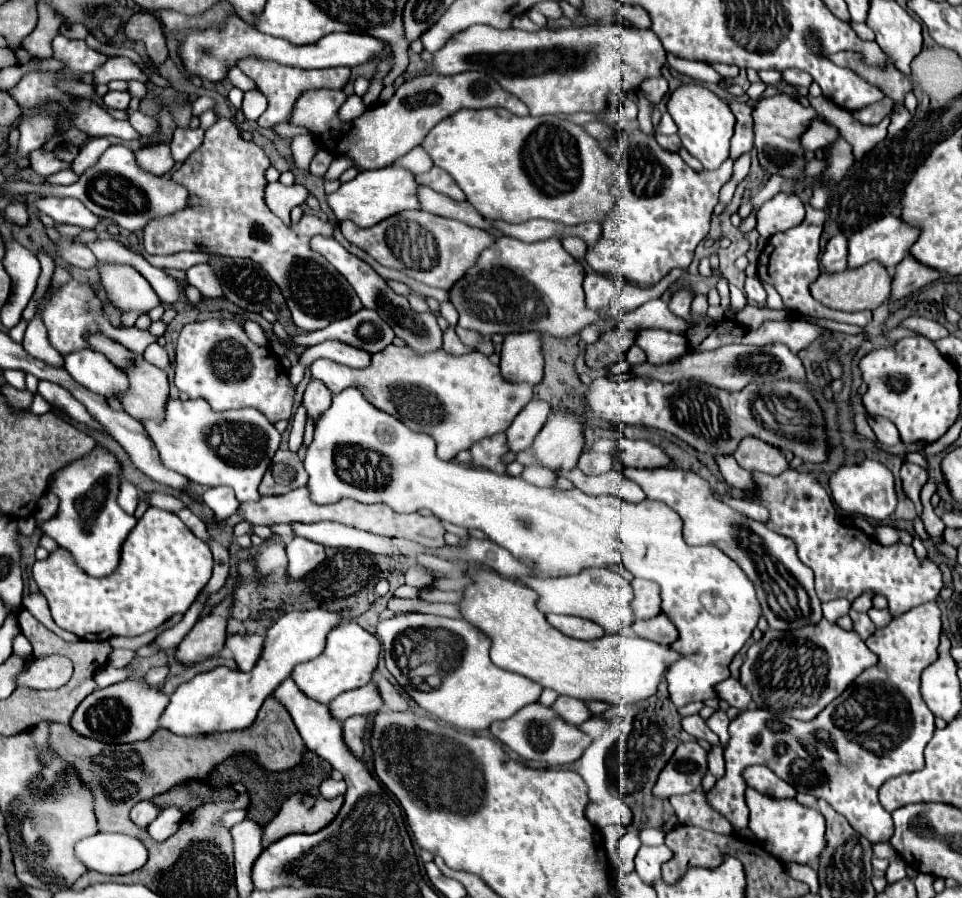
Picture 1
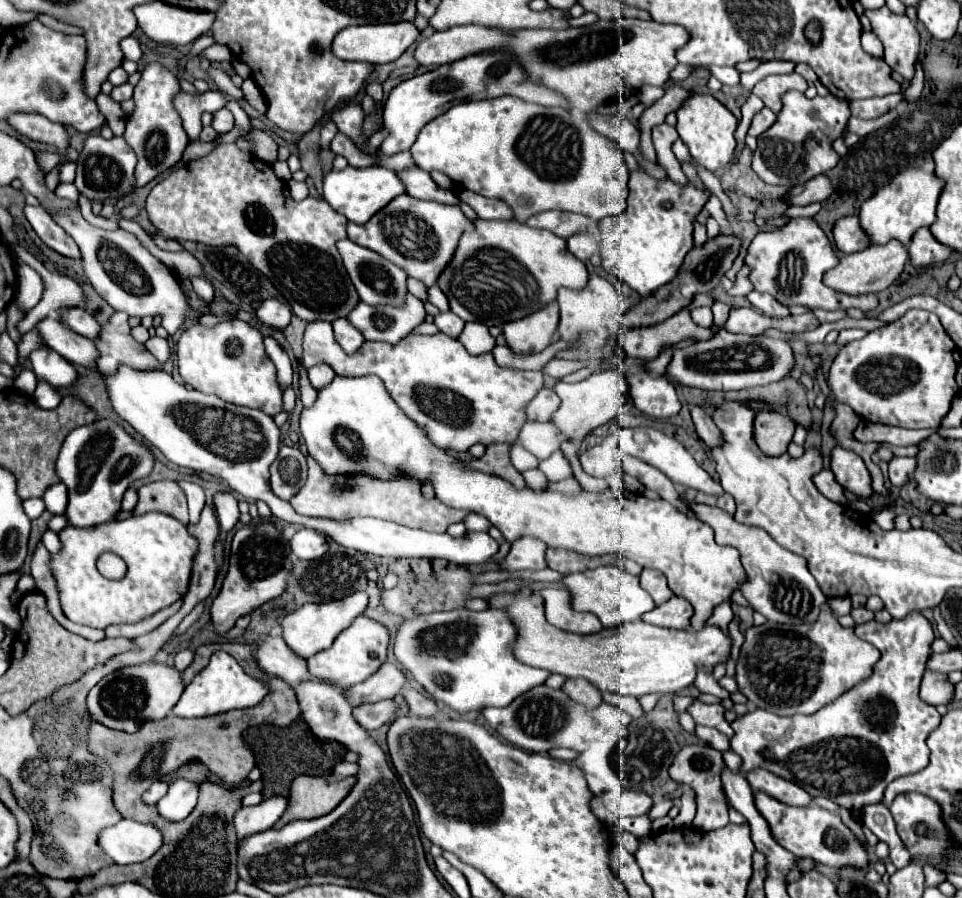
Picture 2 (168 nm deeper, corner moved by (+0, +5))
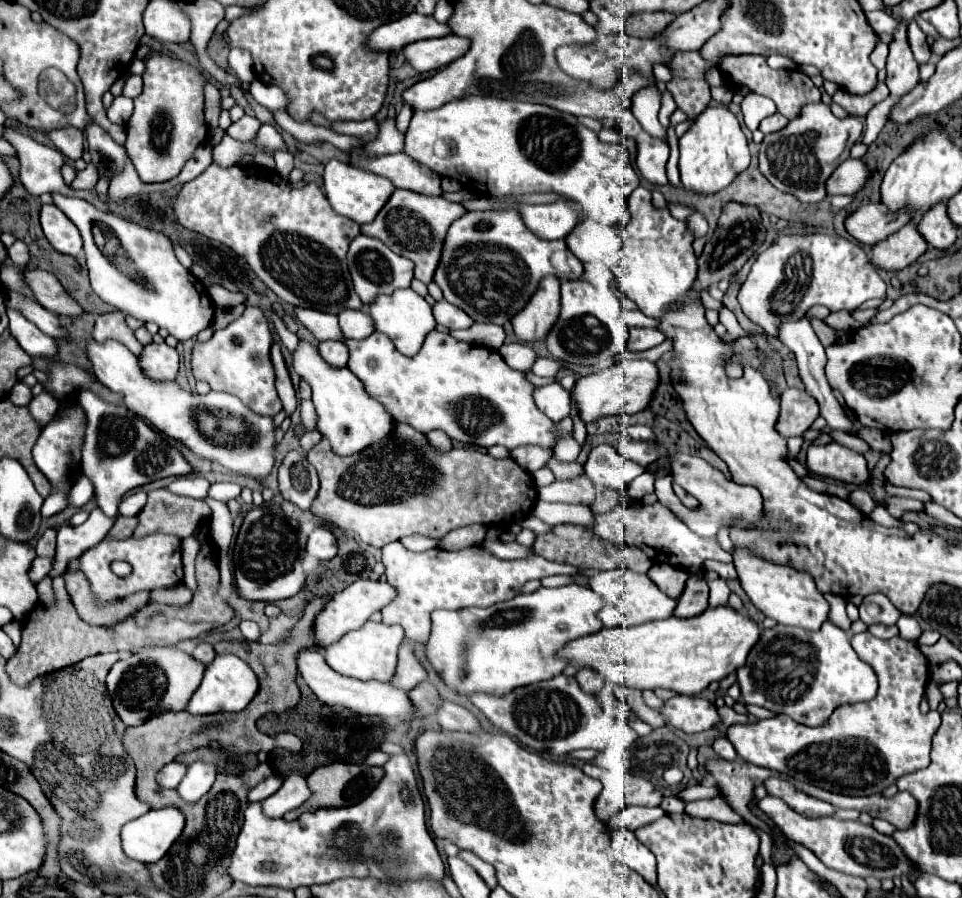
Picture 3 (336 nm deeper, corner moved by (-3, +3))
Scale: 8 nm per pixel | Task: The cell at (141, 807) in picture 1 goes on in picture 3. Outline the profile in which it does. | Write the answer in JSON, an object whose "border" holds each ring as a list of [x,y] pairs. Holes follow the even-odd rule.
{"border":[[[171,761],[171,763],[167,763],[167,765],[157,773],[157,781],[159,781],[161,787],[175,789],[175,787],[181,783],[181,779],[185,777],[185,773],[187,773],[187,765],[177,763],[177,761]]]}

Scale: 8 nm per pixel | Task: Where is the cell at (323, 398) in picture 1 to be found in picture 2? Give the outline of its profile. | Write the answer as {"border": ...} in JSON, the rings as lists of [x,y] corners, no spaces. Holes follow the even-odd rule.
{"border":[[[316,365],[316,367],[310,367],[308,369],[308,379],[312,383],[312,387],[318,391],[326,385],[330,385],[330,381],[336,377],[336,373],[328,367],[328,365]]]}

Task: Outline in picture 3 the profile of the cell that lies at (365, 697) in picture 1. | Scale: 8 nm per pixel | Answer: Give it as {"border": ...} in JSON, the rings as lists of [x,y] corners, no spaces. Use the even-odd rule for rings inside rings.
{"border":[[[403,643],[399,649],[399,665],[397,665],[397,673],[393,677],[393,685],[401,687],[405,691],[411,691],[415,685],[419,685],[421,681],[427,679],[427,669],[421,665],[421,661],[415,657],[413,645]]]}

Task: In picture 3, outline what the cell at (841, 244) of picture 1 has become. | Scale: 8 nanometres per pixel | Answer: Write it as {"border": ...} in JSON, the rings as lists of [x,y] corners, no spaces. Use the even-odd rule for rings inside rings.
{"border":[[[879,203],[879,205],[863,205],[857,211],[853,211],[847,217],[845,227],[857,241],[875,245],[885,237],[889,237],[891,233],[899,231],[899,227],[903,227],[907,221],[909,215],[905,215],[905,211],[889,215],[889,211],[885,211],[885,207],[881,207]]]}

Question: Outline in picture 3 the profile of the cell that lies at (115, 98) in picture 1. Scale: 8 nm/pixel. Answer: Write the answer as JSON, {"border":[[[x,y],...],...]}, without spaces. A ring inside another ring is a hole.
{"border":[[[129,75],[127,83],[125,83],[125,89],[123,89],[123,95],[135,99],[139,93],[141,93],[141,77],[139,75]]]}

